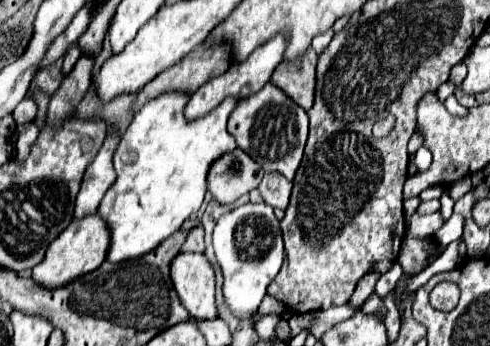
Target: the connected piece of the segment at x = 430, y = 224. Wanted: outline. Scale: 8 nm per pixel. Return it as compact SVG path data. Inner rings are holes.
M434 212L430 216L418 216L412 214L406 222L406 236L414 236L414 238L424 238L424 236L434 236L438 228L442 228L444 218L442 212Z

